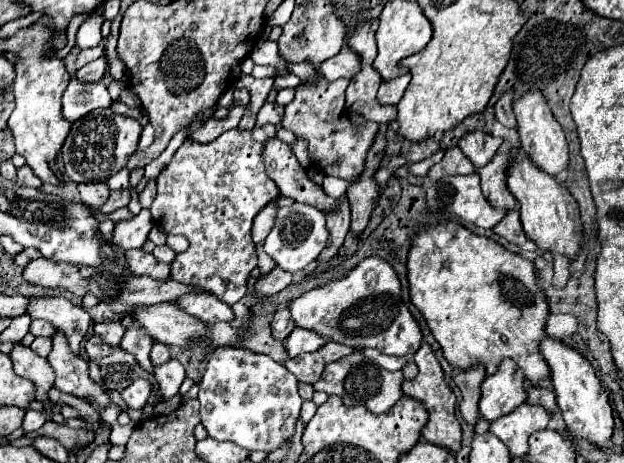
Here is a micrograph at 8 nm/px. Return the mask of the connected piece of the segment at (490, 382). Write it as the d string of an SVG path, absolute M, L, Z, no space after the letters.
M502 360L496 374L486 376L482 382L482 398L480 398L480 414L488 422L498 420L504 414L516 410L522 402L526 402L524 374L512 360Z

